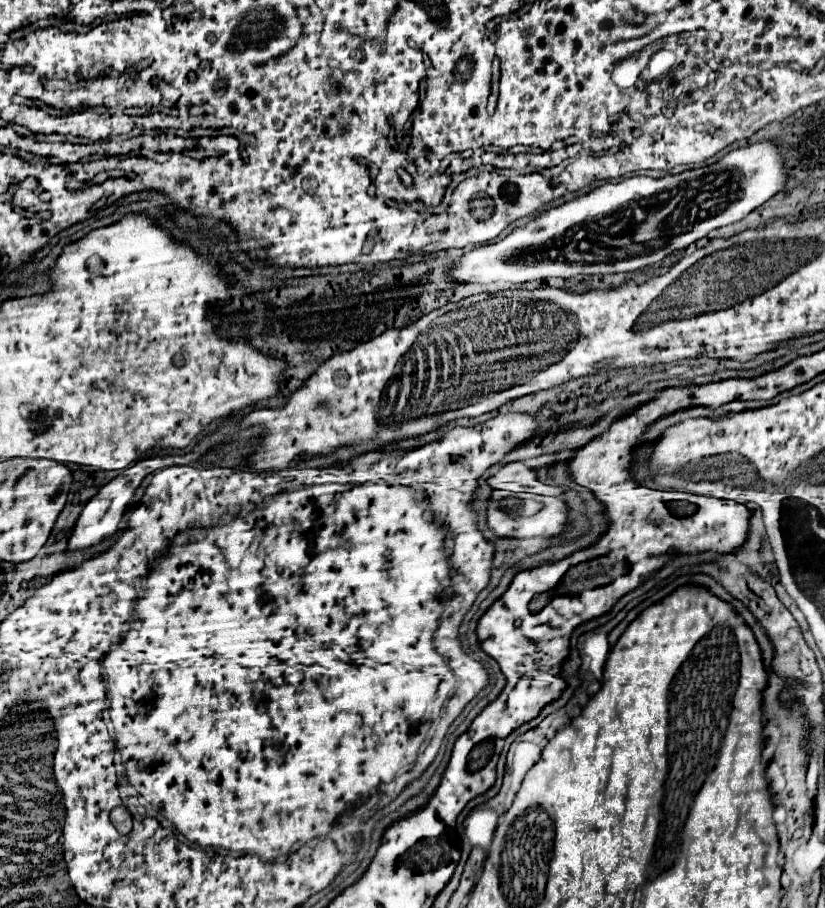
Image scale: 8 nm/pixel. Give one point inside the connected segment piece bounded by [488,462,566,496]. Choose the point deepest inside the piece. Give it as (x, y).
(517, 477)

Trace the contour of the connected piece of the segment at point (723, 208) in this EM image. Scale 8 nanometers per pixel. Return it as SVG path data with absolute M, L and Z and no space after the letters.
M762 140L746 148L730 150L724 158L710 166L686 170L676 176L648 178L634 176L618 184L604 184L588 194L582 194L562 206L550 208L530 220L524 226L514 228L498 244L488 244L466 252L448 268L448 280L456 284L490 284L498 280L508 280L514 284L524 284L530 280L548 278L572 278L578 274L614 274L632 272L644 266L652 266L664 260L676 250L684 250L696 240L708 236L708 232L734 224L748 216L752 210L768 202L786 184L784 156L780 154L780 144L774 140Z

